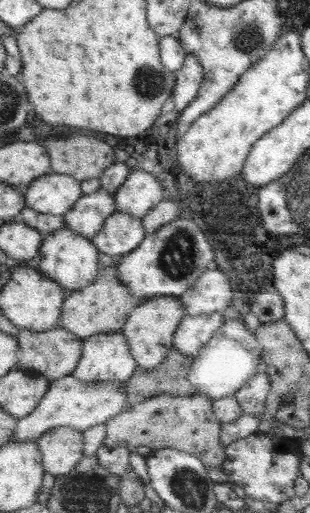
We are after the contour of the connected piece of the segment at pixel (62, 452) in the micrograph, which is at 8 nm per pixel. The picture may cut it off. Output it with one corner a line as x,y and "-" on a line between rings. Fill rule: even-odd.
59,427
45,433
37,442
46,472
55,478
69,474
84,458
84,433
76,428

